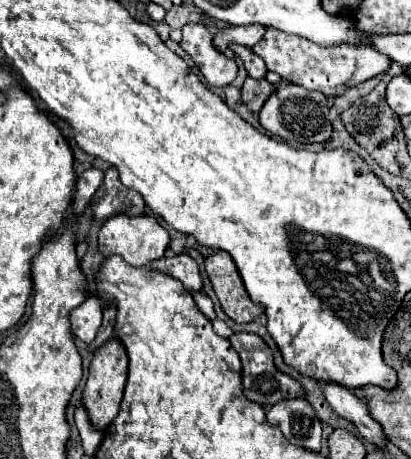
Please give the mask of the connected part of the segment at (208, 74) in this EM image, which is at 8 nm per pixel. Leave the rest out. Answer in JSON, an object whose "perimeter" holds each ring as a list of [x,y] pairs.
{"perimeter":[[[185,24],[183,26],[183,40],[181,48],[193,58],[205,80],[215,86],[223,88],[231,84],[237,76],[237,64],[233,58],[223,56],[213,46],[213,36],[203,24]]]}

